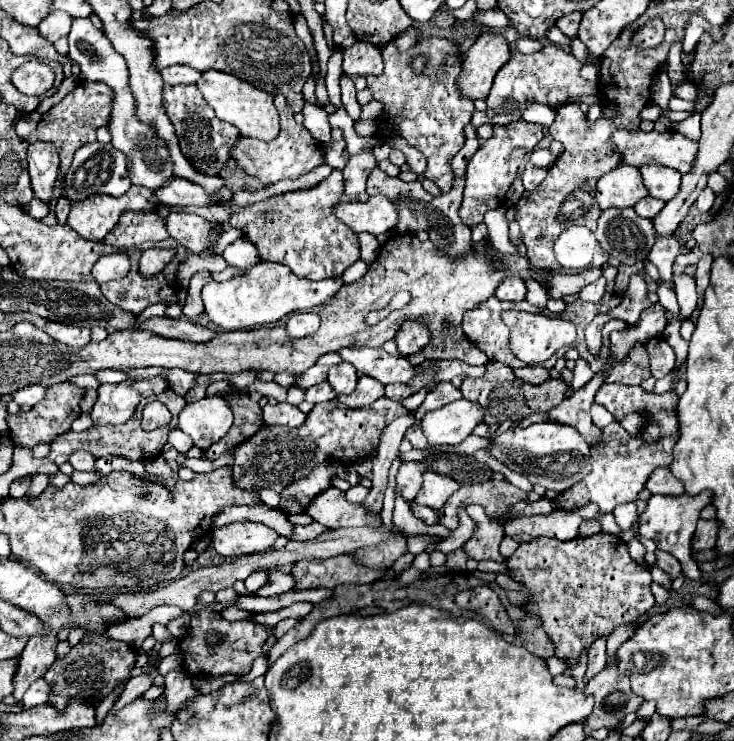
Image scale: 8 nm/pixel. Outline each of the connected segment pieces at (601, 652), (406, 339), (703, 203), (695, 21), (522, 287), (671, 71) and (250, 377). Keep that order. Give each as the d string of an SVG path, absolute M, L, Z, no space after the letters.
M606 638L594 640L588 648L588 670L586 670L586 678L590 678L592 674L600 672L606 666L608 658L606 658Z
M408 320L400 326L400 332L396 334L396 346L398 352L408 358L414 354L420 354L432 340L432 334L428 332L428 326L422 320Z
M704 188L702 192L700 192L700 196L698 196L698 200L696 200L696 208L700 210L700 212L708 212L710 208L712 208L712 204L714 204L714 198L716 198L716 194L710 190L710 188Z
M694 14L688 24L686 24L686 36L684 36L684 52L690 52L696 48L700 36L704 32L710 32L710 22L706 18L702 18L700 14Z
M512 276L512 278L508 278L508 280L504 280L504 282L500 284L500 288L496 290L496 296L498 296L500 300L520 302L520 300L524 300L524 298L526 298L526 292L528 292L526 282L524 282L522 278Z
M676 42L676 44L672 44L670 56L668 56L668 76L670 76L672 84L684 82L684 66L680 62L680 56L682 56L682 42Z
M248 370L248 372L240 372L240 374L232 374L232 376L230 376L230 382L232 382L236 388L244 388L244 386L252 384L252 382L256 380L256 376L258 376L258 372Z

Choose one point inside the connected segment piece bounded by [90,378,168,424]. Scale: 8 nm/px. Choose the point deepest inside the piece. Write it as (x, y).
(116, 403)

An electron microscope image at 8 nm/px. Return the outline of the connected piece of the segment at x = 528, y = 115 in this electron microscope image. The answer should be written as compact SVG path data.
M528 100L526 108L522 110L522 118L526 122L538 122L542 126L550 126L554 122L554 116L556 116L556 112L550 106L534 102L534 100Z

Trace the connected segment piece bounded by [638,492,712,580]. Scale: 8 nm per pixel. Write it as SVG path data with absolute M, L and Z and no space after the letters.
M700 492L698 496L688 496L688 494L682 494L682 496L658 496L658 494L654 494L648 500L648 508L644 510L642 520L640 520L638 534L648 536L648 538L658 538L658 540L654 540L656 548L676 556L678 562L682 564L682 568L688 568L688 570L684 570L684 574L688 578L694 578L694 580L700 578L700 570L698 570L698 564L692 558L692 536L694 536L696 522L700 518L702 508L708 506L710 502L712 502L712 492Z

